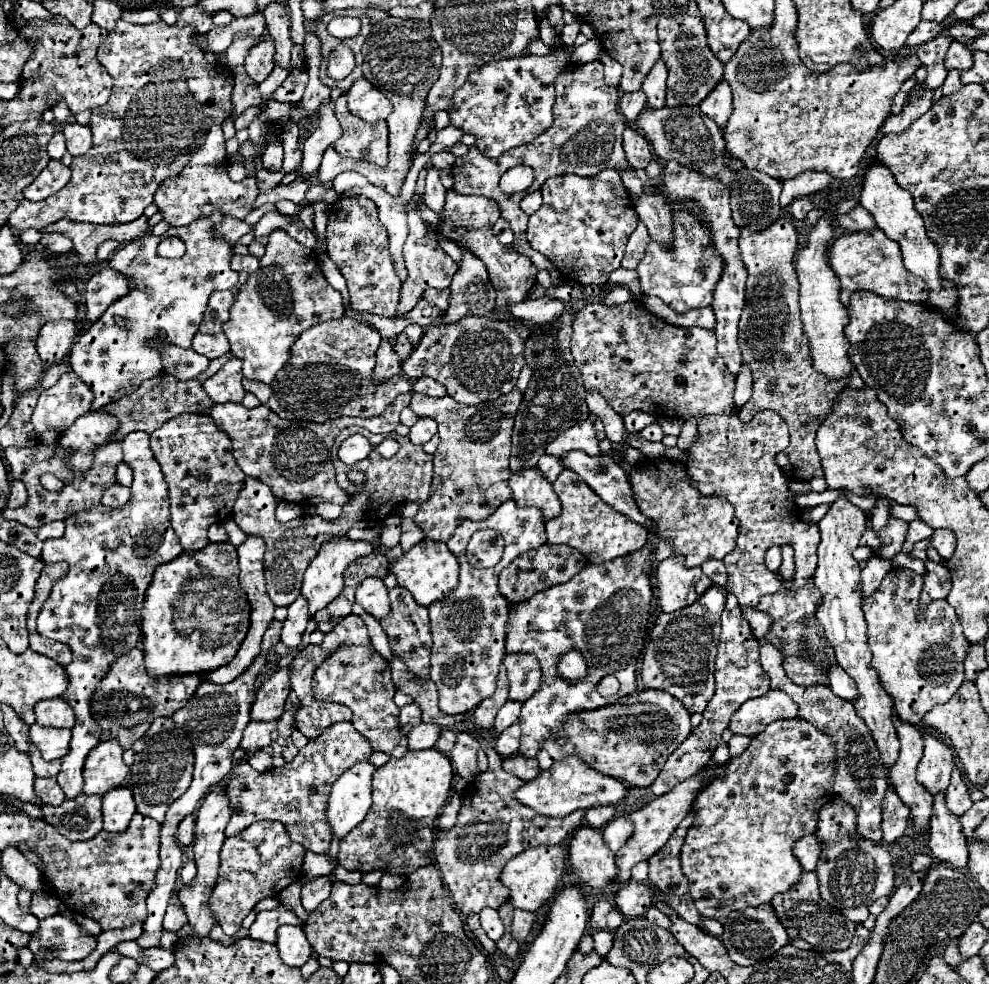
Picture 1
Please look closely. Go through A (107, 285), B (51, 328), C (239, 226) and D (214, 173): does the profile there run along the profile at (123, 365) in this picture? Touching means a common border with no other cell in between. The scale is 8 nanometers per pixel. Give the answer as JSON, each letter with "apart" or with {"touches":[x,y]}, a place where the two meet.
{"A":{"touches":[119,297]},"B":{"touches":[71,347]},"C":{"touches":[220,236]},"D":{"touches":[200,217]}}

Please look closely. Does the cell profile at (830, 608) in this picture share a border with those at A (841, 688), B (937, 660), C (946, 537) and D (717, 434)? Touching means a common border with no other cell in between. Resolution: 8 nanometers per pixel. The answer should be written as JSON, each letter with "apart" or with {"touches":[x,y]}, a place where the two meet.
{"A":{"touches":[851,678]},"B":{"touches":[872,658]},"C":"apart","D":{"touches":[816,550]}}

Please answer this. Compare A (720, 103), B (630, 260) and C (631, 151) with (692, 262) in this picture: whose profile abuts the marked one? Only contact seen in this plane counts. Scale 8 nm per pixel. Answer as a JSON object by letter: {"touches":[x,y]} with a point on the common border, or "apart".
{"A":"apart","B":{"touches":[644,255]},"C":"apart"}

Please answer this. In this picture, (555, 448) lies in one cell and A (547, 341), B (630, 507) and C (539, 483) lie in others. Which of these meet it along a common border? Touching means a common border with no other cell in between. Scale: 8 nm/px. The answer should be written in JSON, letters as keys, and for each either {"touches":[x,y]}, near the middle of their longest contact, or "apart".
{"A":{"touches":[564,431]},"B":{"touches":[582,451]},"C":"apart"}

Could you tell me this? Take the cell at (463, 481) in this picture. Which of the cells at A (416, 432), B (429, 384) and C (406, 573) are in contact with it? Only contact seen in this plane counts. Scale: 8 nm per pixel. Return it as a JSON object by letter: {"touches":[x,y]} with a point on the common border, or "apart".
{"A":{"touches":[432,419]},"B":{"touches":[429,395]},"C":{"touches":[434,541]}}

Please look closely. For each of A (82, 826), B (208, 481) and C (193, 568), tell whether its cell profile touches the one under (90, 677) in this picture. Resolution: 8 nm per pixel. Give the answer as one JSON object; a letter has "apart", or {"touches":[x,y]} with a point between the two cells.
{"A":{"touches":[74,797]},"B":{"touches":[167,492]},"C":{"touches":[146,591]}}

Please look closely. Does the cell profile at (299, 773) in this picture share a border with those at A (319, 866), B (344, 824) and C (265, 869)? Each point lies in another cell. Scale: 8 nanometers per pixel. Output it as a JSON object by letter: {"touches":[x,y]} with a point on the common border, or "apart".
{"A":{"touches":[316,852]},"B":{"touches":[331,789]},"C":{"touches":[272,820]}}

